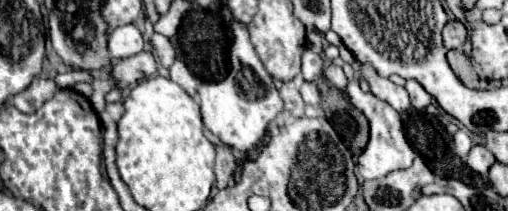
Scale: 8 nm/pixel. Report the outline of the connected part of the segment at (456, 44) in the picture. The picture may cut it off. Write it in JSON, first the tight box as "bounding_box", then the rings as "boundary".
{"bounding_box":[442,20,468,50],"boundary":[[[450,20],[444,30],[442,30],[442,40],[444,40],[444,48],[452,50],[452,48],[460,48],[466,42],[466,34],[468,30],[464,28],[462,22],[458,20]]]}

